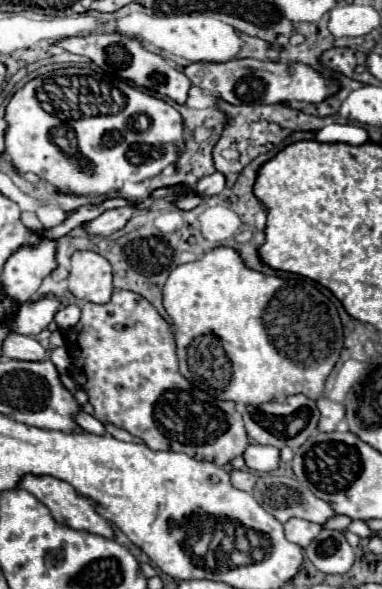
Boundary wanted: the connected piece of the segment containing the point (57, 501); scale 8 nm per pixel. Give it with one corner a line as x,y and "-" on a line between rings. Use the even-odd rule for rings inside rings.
25,474
17,488
23,488
27,490
29,494
33,494
41,504
45,504
51,512
51,516
59,522
59,524
67,524
75,530
87,530
87,532
93,532
93,534
99,534
99,536
105,536
105,538
113,538
113,530
109,526
109,522
97,514
97,510
93,508
91,500
83,498
83,496
77,496
77,492
73,490
71,484
59,480
59,478
53,478
53,476
35,476
35,474

